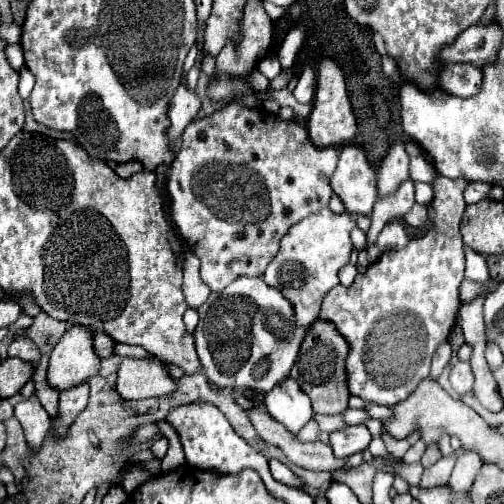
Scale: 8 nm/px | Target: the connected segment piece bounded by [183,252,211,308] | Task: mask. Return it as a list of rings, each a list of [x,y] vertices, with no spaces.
[[[193,252],[185,254],[185,266],[183,266],[183,274],[185,274],[185,300],[191,308],[197,308],[199,304],[203,304],[211,290],[207,284],[201,282],[199,276],[199,258]]]

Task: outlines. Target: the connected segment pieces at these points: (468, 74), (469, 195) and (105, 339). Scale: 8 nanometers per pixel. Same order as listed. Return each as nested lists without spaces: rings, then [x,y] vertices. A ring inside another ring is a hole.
[[[441,62],[439,66],[441,88],[461,98],[473,96],[481,86],[481,78],[481,70],[477,66],[471,66],[469,62]]]
[[[469,182],[465,188],[465,202],[467,204],[475,204],[479,200],[485,200],[487,194],[491,190],[491,184],[485,182]]]
[[[101,330],[93,332],[93,346],[95,346],[95,354],[99,354],[99,358],[109,358],[113,352],[113,344],[115,342]]]

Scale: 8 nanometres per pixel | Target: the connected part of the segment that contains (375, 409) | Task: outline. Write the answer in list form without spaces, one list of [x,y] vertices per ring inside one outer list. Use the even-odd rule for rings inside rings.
[[[367,402],[363,410],[365,410],[371,418],[377,418],[377,420],[385,420],[385,418],[391,416],[391,408],[381,406],[381,404],[373,404],[373,402]]]

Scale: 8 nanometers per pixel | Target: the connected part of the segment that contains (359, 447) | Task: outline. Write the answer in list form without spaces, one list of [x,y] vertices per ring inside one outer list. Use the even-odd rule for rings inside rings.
[[[357,424],[357,426],[345,426],[333,434],[329,434],[329,444],[331,450],[337,458],[353,456],[357,452],[363,452],[371,442],[371,434],[367,426]]]

